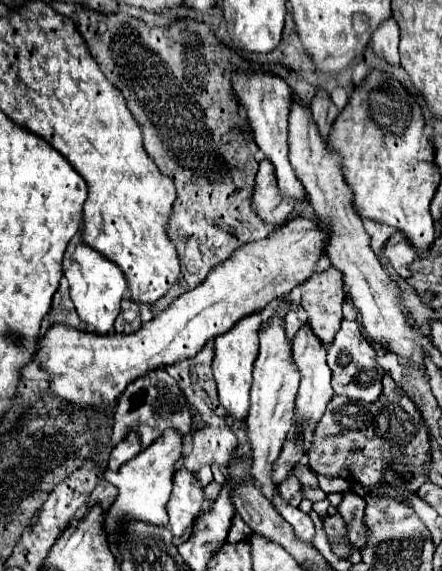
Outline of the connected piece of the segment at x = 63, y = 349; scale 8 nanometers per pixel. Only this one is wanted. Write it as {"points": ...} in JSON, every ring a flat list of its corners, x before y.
{"points":[[304,216,292,218,292,222,286,222,284,226,274,230,268,238,244,244,242,248,234,250,230,258,226,258,224,262,220,262,218,266,214,266,210,270,210,274,204,278,202,284,198,284,194,290,176,298,158,316,154,316,150,322,144,322,140,326,140,330,136,330,132,334,116,334,114,332,114,334,100,336,100,334,80,332,70,326,56,324,56,326,48,328,44,340,40,342,40,346,36,350,36,360,48,372,52,372,52,376,54,376,52,390,60,398,64,398,80,408,94,408,98,412,104,412,106,408,116,406,116,402,124,394,126,386,130,382,134,382,136,378,140,378,152,370,166,368,170,364,176,364,180,360,196,356,208,340,228,332,238,320,268,308,276,300,286,298,294,286,300,286,302,282,306,282,314,274,318,258,322,256,322,248,324,248,324,234,320,234,320,226,316,226,316,220,304,218]]}

